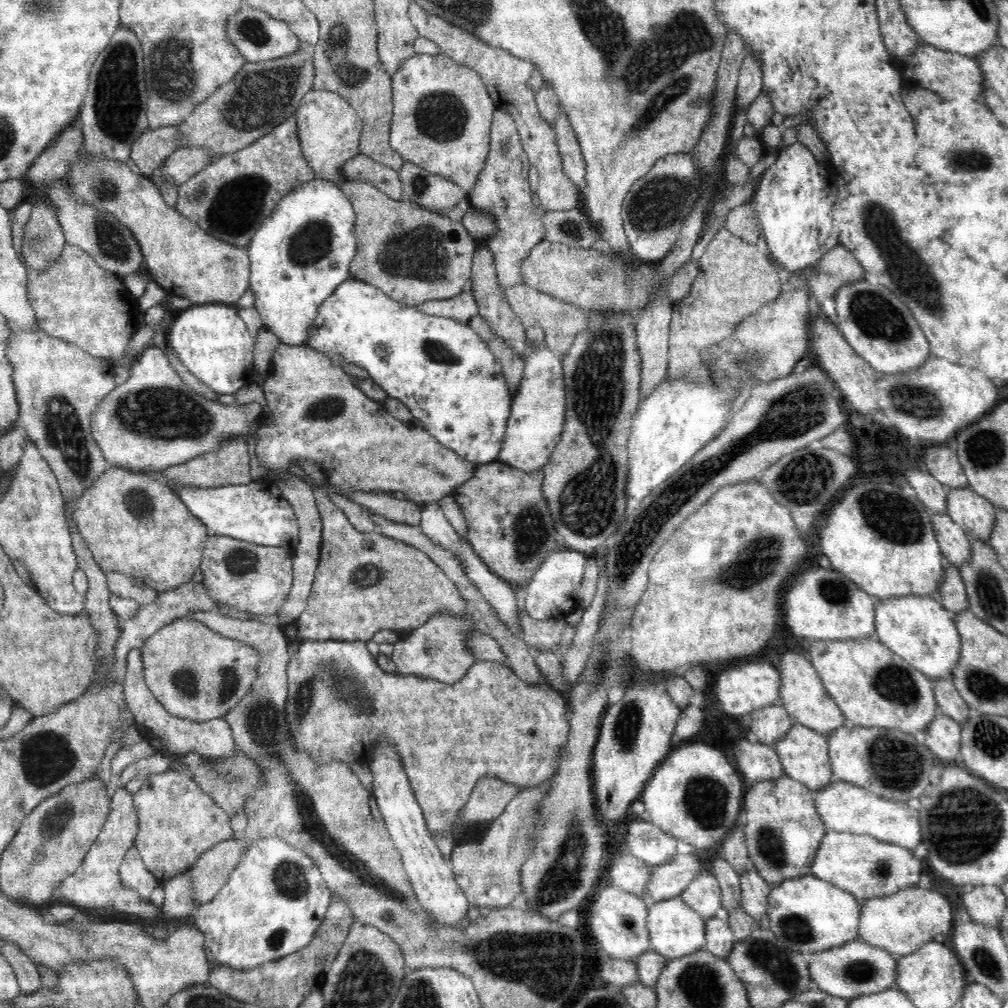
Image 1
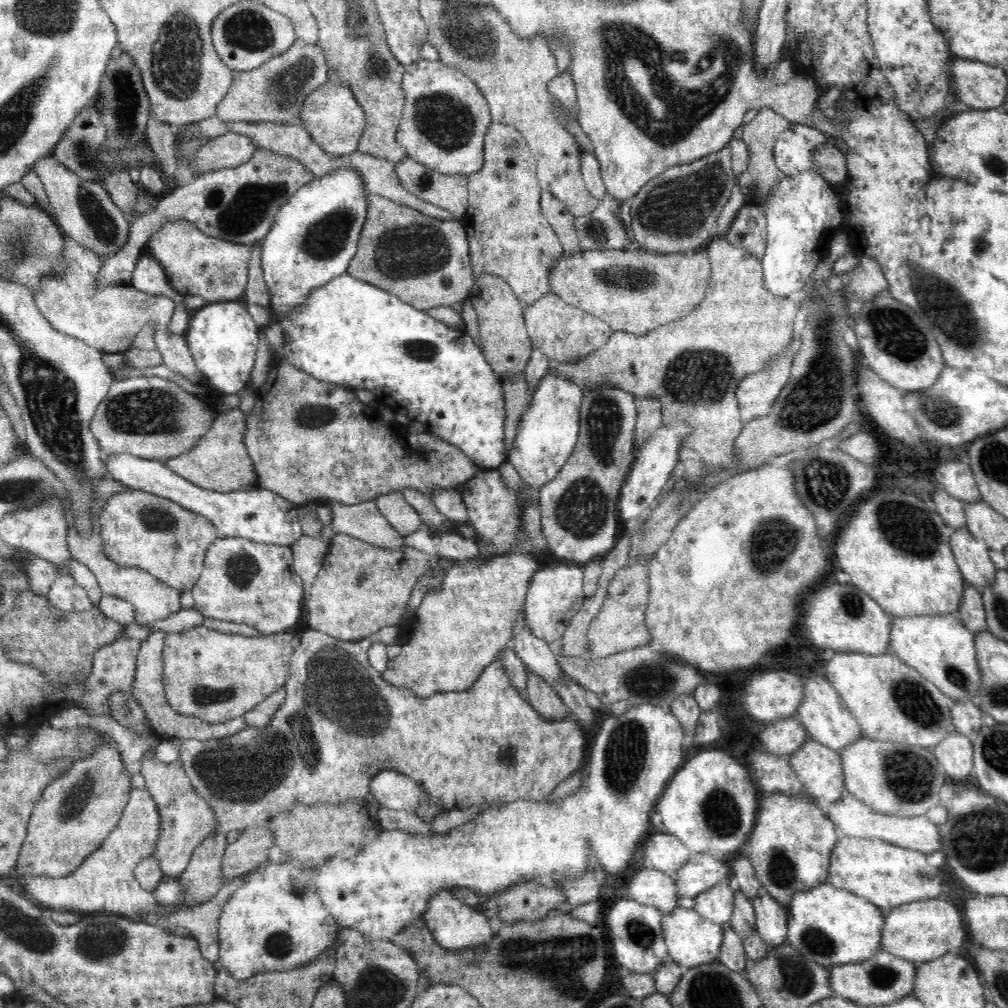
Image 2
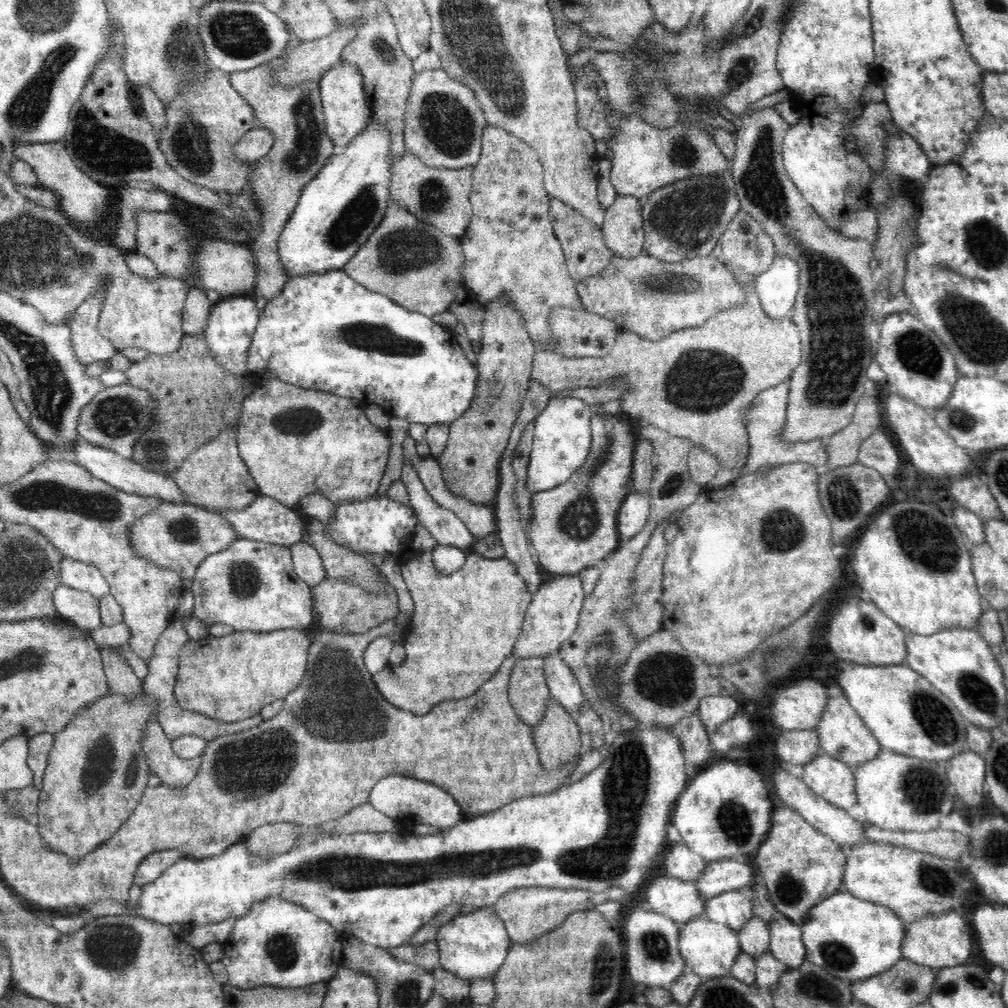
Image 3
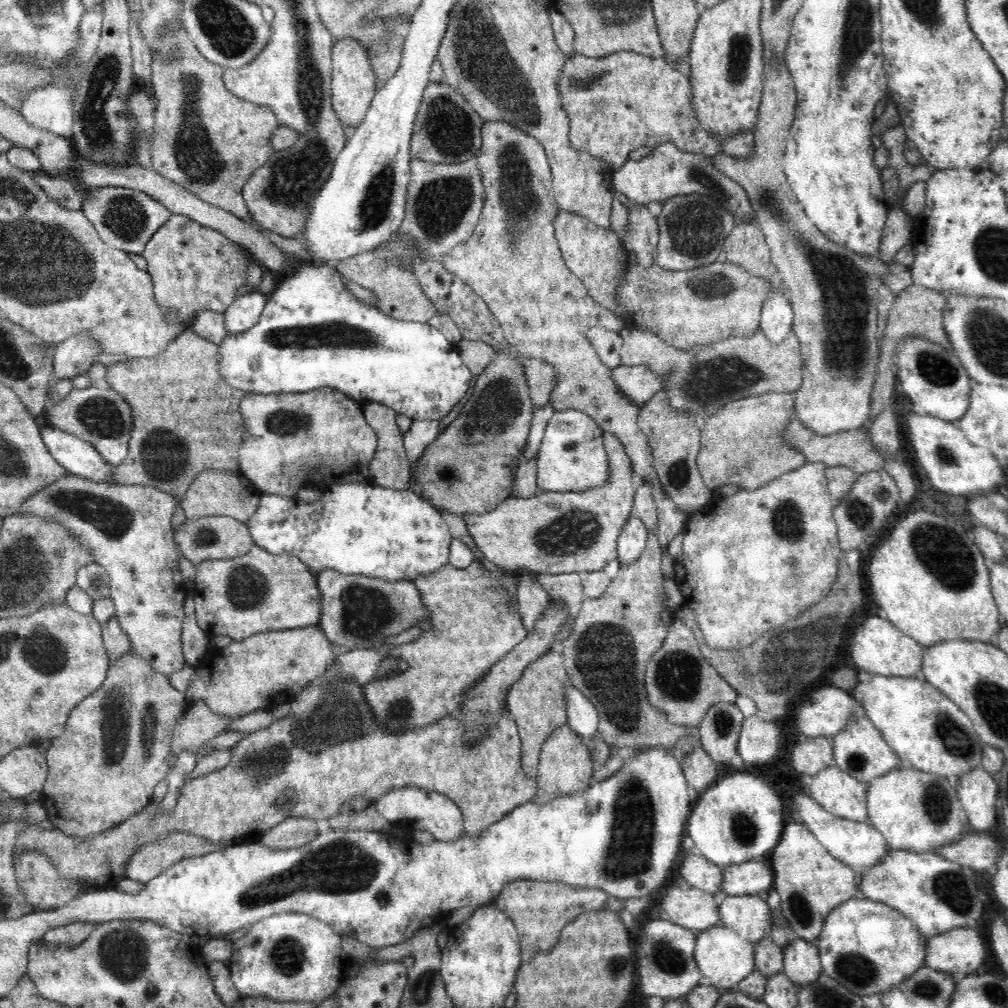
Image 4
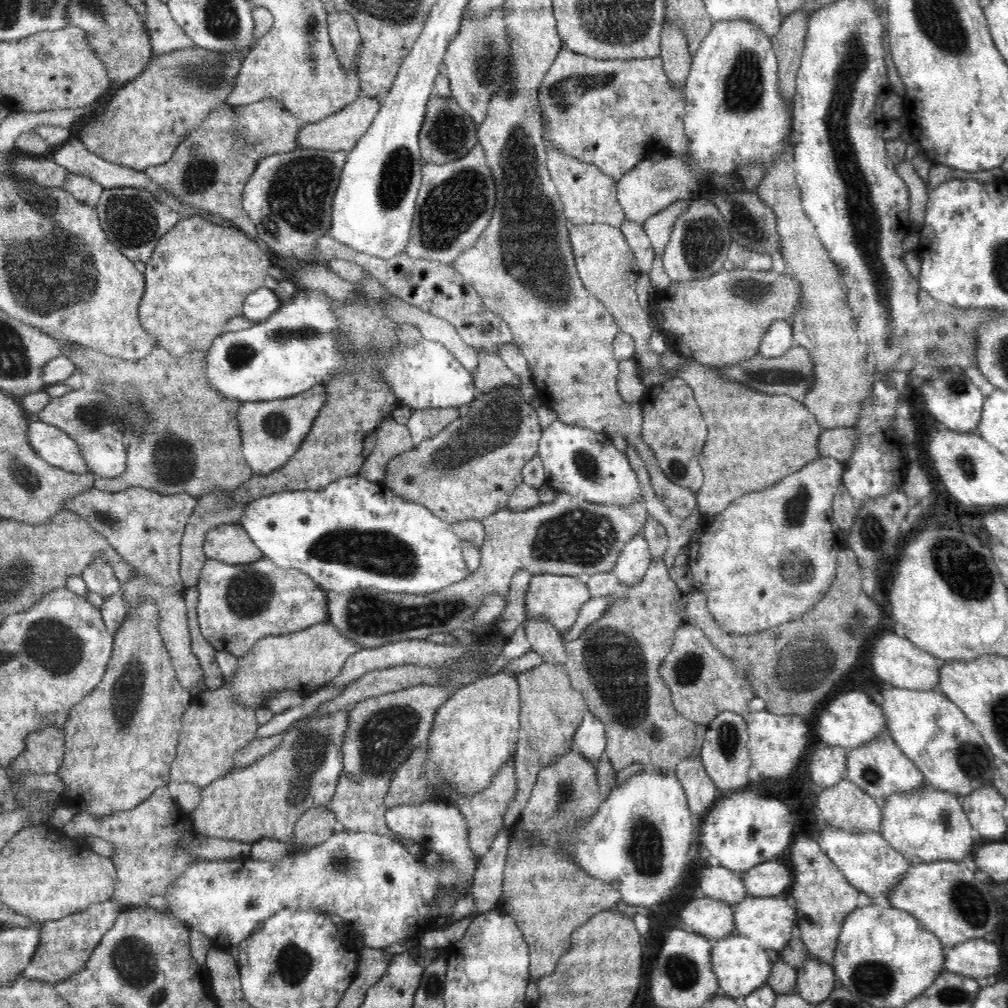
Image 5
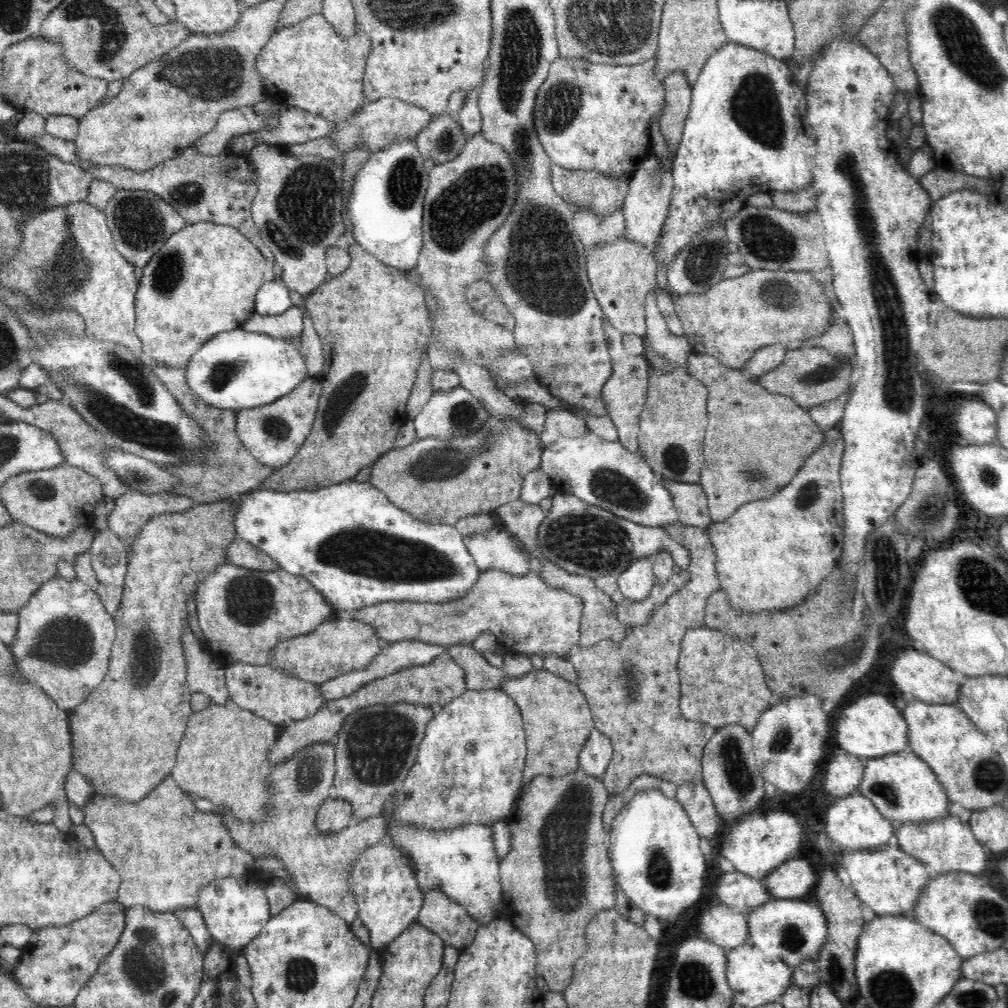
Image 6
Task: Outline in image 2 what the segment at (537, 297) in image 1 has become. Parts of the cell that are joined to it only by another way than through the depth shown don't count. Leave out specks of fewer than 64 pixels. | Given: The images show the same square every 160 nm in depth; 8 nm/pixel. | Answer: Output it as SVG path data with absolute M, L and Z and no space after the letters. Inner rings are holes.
M546 294L530 307L524 306L526 327L531 344L548 357L562 363L582 360L603 348L614 334L610 326L596 316L563 302L556 294Z

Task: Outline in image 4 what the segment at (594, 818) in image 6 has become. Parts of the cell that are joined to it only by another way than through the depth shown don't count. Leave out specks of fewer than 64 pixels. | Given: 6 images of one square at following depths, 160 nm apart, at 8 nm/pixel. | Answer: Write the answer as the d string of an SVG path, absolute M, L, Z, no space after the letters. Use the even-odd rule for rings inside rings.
M568 723L564 724L564 726L556 728L542 746L536 779L538 792L530 802L544 805L553 802L554 799L559 797L585 792L592 785L591 779L594 774L589 748L569 727ZM519 881L509 882L492 902L506 913L518 931L523 962L530 962L536 954L548 953L558 942L564 926L580 914L606 908L610 896L602 889L580 888L564 882Z

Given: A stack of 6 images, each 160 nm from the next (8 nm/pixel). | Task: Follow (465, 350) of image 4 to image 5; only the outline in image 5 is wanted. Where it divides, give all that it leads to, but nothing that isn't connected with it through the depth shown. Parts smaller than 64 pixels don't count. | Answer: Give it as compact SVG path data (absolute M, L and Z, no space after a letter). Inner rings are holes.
M480 352L479 364L472 372L475 392L482 394L492 392L500 386L513 386L522 391L522 381L496 353Z

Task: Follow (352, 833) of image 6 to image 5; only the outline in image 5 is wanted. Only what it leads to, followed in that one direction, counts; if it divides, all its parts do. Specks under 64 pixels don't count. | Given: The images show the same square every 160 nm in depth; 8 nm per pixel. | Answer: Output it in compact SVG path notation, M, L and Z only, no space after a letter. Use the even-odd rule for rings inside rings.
M348 710L332 712L326 716L312 716L310 720L298 720L284 732L284 740L272 750L268 756L252 762L251 766L238 769L212 782L210 786L202 789L200 806L192 814L188 814L194 821L194 827L201 835L208 838L226 839L255 844L264 838L278 840L289 846L295 855L297 848L294 846L295 823L298 818L308 810L327 807L331 802L341 771L343 770L343 752L341 751L343 736L349 723Z

